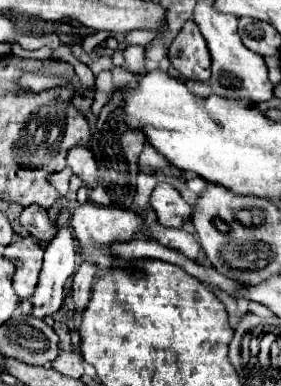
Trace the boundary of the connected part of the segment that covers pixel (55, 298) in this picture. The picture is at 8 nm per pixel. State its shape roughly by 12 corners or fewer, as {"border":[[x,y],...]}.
{"border":[[70,213],[46,245],[30,315],[44,319],[62,307],[64,285],[78,261]]}

